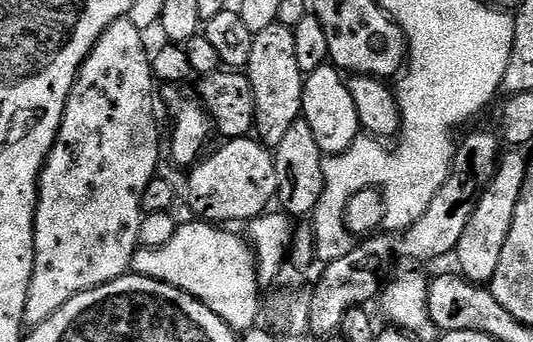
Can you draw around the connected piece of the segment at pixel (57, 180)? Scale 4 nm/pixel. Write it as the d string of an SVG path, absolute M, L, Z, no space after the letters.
M130 18L113 22L113 26L109 26L109 30L105 30L101 34L101 38L85 58L79 71L79 77L75 80L73 90L69 94L67 109L59 127L59 137L55 140L55 145L49 154L42 174L39 175L39 201L35 207L35 266L29 288L29 298L25 302L24 325L34 326L45 322L53 314L57 314L57 310L61 310L61 306L65 306L65 302L69 302L77 294L99 288L102 284L108 284L118 280L121 276L128 275L131 259L135 257L135 249L140 247L139 231L145 215L143 210L145 186L149 186L149 182L155 179L160 171L159 120L155 117L157 81L151 72L151 56L149 55L149 48L147 52L147 44L143 41L143 36L144 33L137 26L133 26Z

